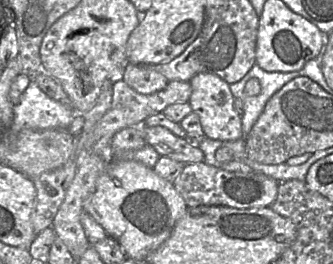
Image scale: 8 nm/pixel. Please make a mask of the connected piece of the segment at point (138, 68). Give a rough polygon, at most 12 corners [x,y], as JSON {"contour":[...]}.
{"contour":[[127,63],[121,79],[141,94],[168,79],[149,65]]}

